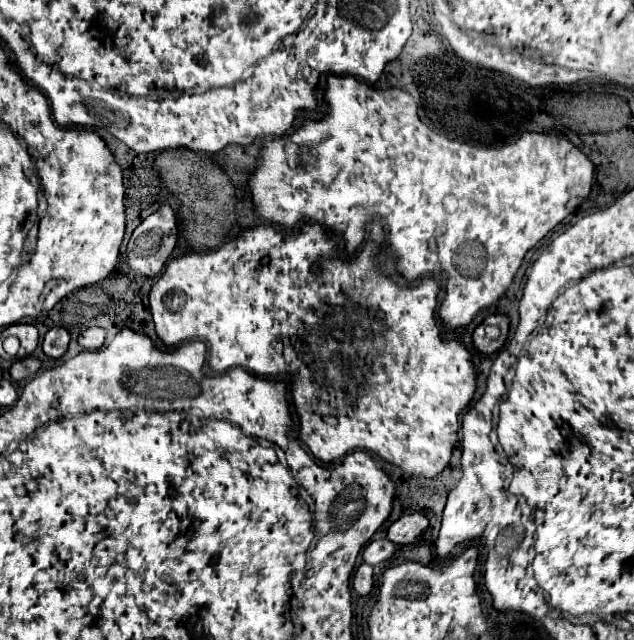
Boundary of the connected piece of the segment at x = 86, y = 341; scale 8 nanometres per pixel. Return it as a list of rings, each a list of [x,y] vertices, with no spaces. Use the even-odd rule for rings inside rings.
[[[90,327],[90,329],[84,329],[78,337],[78,343],[84,347],[84,349],[100,349],[104,345],[104,337],[106,337],[106,331],[102,327]]]

